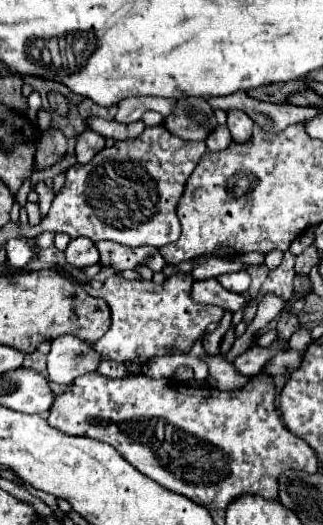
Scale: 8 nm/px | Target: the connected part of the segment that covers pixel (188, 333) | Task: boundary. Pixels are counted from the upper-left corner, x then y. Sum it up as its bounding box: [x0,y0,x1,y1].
[82,273,223,365]

